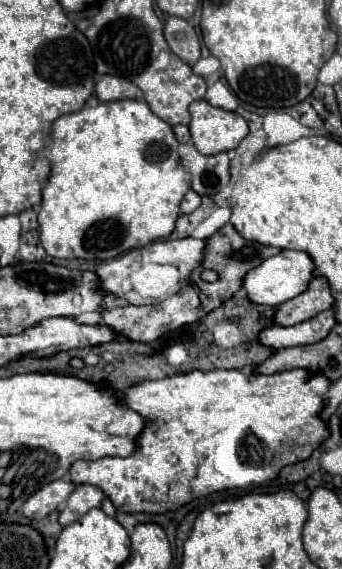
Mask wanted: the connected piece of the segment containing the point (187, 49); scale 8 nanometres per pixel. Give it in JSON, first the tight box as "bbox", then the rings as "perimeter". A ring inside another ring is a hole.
{"bbox":[165,16,201,66],"perimeter":[[[171,16],[165,22],[165,40],[169,44],[169,48],[189,66],[193,66],[199,56],[201,56],[201,46],[199,46],[199,38],[193,30],[193,26],[177,16]]]}

